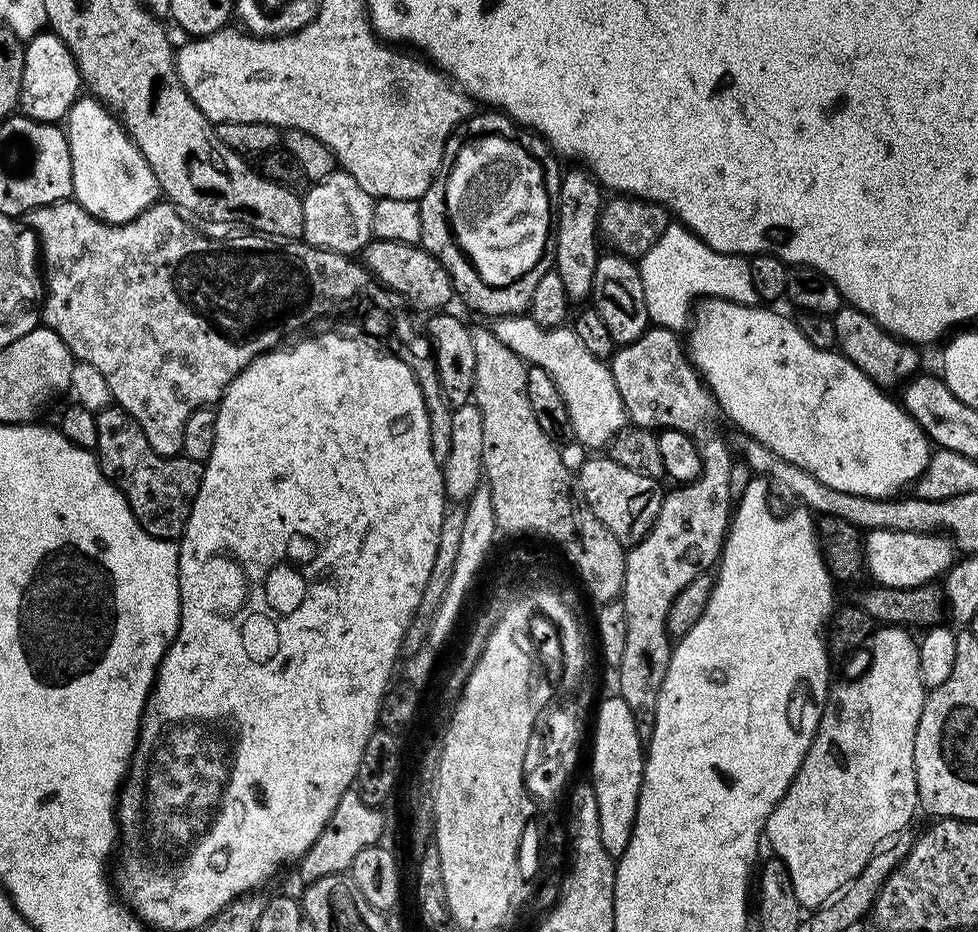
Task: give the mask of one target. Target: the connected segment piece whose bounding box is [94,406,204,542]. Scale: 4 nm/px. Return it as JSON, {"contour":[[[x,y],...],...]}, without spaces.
{"contour":[[[109,406],[96,413],[98,442],[95,446],[97,460],[105,478],[126,498],[134,518],[147,532],[159,540],[179,541],[186,530],[194,498],[198,498],[204,477],[201,461],[186,455],[163,456],[146,442],[140,423],[119,406]]]}

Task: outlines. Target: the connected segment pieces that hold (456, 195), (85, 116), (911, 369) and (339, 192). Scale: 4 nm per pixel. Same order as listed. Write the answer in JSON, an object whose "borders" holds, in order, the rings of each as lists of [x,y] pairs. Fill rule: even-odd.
{"borders":[[[[484,128],[484,130],[466,130],[466,135],[457,135],[454,140],[455,147],[460,148],[460,158],[456,154],[450,154],[450,164],[440,166],[441,170],[446,170],[446,176],[436,176],[446,180],[448,186],[444,186],[444,226],[446,232],[452,240],[454,250],[460,254],[462,262],[468,264],[472,268],[470,278],[454,278],[452,286],[457,297],[460,296],[473,308],[476,312],[481,312],[484,316],[492,316],[491,318],[499,318],[501,316],[519,316],[527,313],[530,306],[530,297],[534,295],[534,289],[538,287],[538,282],[542,279],[542,274],[553,271],[554,261],[556,258],[556,227],[558,226],[558,208],[548,197],[548,184],[544,181],[544,168],[540,165],[541,157],[535,152],[531,152],[526,146],[522,146],[522,142],[518,139],[517,134],[502,134],[494,128]]],[[[77,99],[66,117],[72,159],[72,196],[75,203],[97,220],[125,224],[157,203],[160,184],[123,123],[99,99],[84,99]]],[[[842,306],[833,314],[832,321],[836,348],[840,355],[858,366],[858,370],[862,370],[862,374],[866,374],[866,378],[870,378],[875,387],[892,390],[895,384],[903,385],[921,371],[921,349],[887,332],[878,322],[874,322],[874,318],[870,318],[870,314],[851,306]]],[[[341,168],[329,171],[324,179],[312,184],[312,188],[303,193],[301,204],[303,206],[303,241],[315,248],[324,248],[337,253],[349,256],[361,253],[373,237],[373,206],[375,197],[362,190],[358,182],[354,181],[354,176]]]]}

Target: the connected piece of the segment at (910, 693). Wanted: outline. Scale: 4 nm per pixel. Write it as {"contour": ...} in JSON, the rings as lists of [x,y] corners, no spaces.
{"contour":[[[880,626],[875,629],[870,641],[870,659],[867,668],[855,678],[845,679],[845,684],[840,684],[828,693],[828,700],[824,704],[824,713],[820,719],[818,730],[812,739],[810,750],[802,762],[796,776],[790,782],[786,794],[774,806],[770,818],[764,824],[766,833],[766,844],[773,848],[774,856],[785,864],[789,872],[790,882],[793,883],[794,894],[800,903],[801,909],[811,910],[821,908],[835,892],[840,892],[854,879],[866,866],[868,859],[874,854],[874,846],[886,838],[886,834],[894,834],[894,830],[902,830],[909,827],[913,822],[912,815],[918,812],[918,801],[916,798],[916,771],[914,770],[914,734],[918,726],[918,718],[922,714],[926,689],[922,682],[922,674],[918,670],[918,640],[911,636],[909,629],[904,626]]]}

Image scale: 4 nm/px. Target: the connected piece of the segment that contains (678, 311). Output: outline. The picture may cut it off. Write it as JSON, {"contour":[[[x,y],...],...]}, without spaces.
{"contour":[[[672,222],[667,228],[668,225],[653,239],[657,240],[645,250],[644,257],[642,252],[638,260],[648,319],[655,327],[683,329],[689,323],[698,298],[729,300],[735,304],[757,303],[747,259],[714,251],[679,222]]]}

